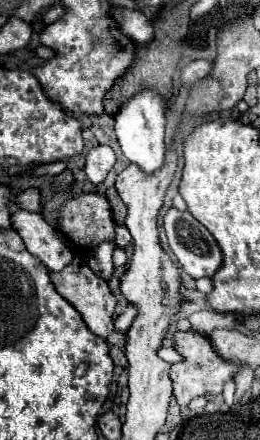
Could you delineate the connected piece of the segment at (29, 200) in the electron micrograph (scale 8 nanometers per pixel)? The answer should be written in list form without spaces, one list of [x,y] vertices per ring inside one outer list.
[[[34,188],[24,190],[16,196],[16,200],[18,200],[20,208],[30,210],[30,212],[40,212],[40,194],[38,194],[38,190],[34,190]]]

